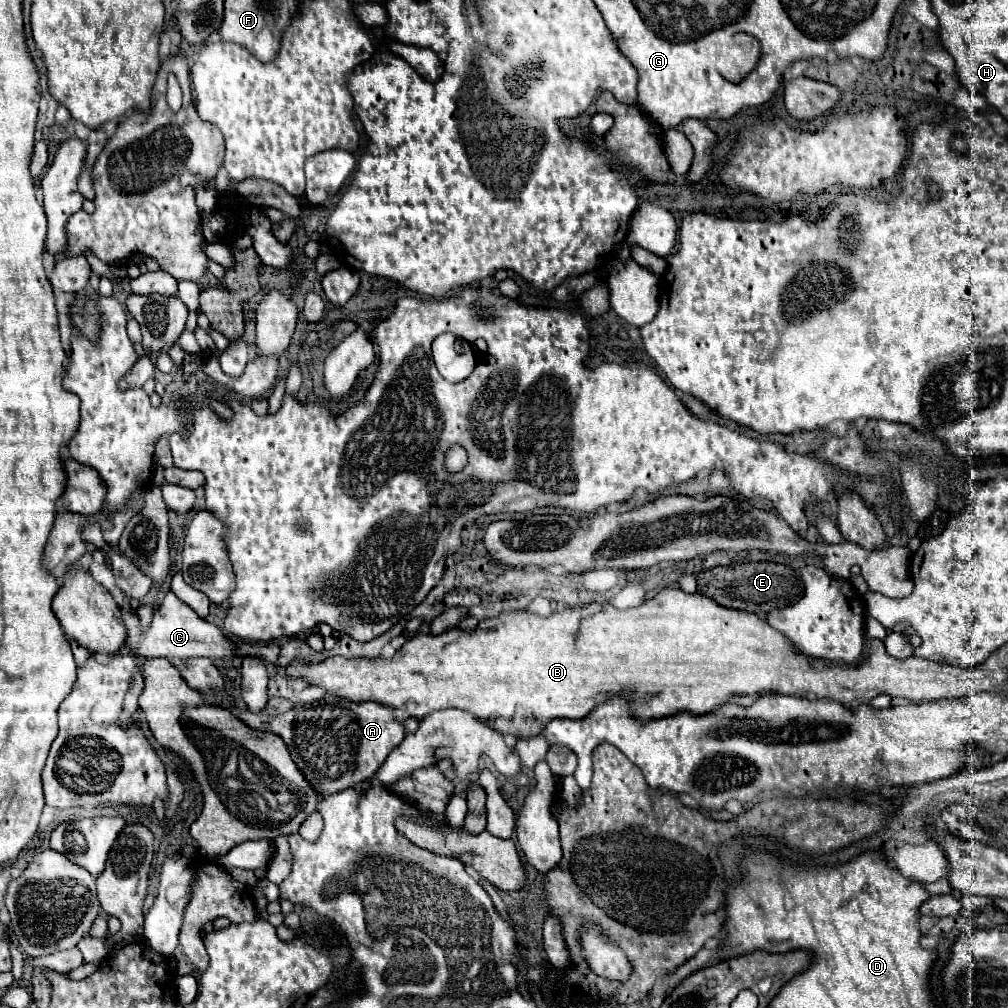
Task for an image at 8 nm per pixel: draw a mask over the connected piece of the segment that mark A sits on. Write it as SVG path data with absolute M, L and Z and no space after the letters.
M324 698L310 706L292 708L278 716L252 712L234 704L228 708L250 728L270 730L278 734L286 742L298 770L320 796L336 794L372 778L384 764L386 756L404 740L406 734L402 722L394 716L394 712L374 702L346 704L342 700Z

